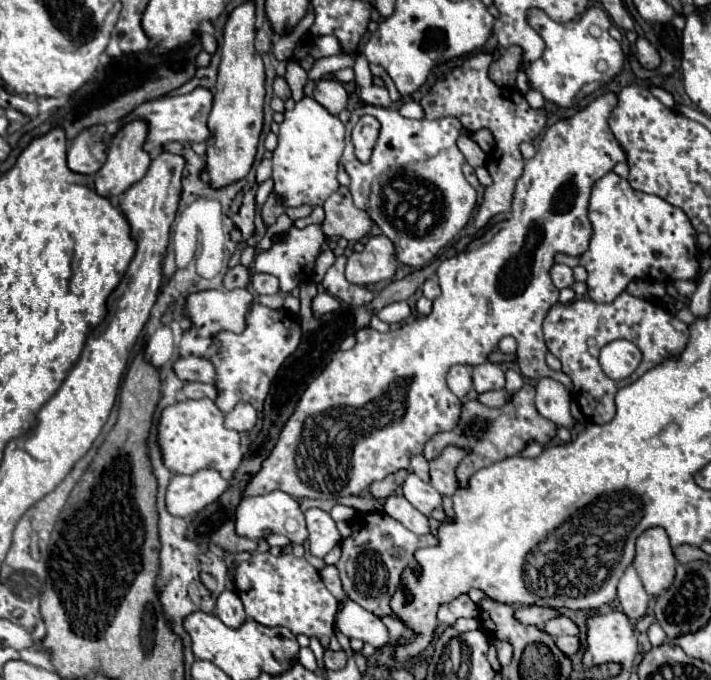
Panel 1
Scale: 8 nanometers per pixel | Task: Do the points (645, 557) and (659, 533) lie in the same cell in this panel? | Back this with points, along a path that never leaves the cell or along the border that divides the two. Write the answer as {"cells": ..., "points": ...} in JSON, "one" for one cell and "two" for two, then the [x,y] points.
{"cells":"one","points":[[647,546],[651,541]]}

